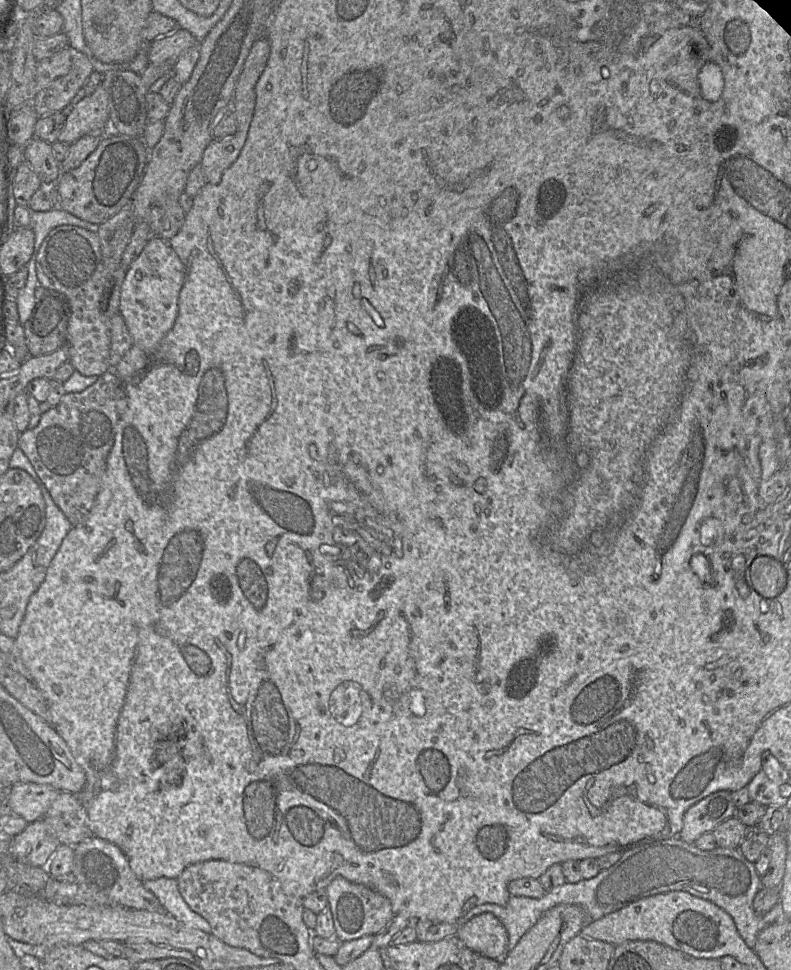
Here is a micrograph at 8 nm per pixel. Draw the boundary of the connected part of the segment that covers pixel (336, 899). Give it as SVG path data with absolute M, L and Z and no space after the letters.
M342 876L334 878L326 887L326 892L336 936L340 942L376 935L394 916L391 902L387 897L362 884L350 882Z

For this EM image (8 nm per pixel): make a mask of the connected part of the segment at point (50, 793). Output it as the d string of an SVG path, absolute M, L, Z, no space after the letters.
M17 782L7 793L7 804L29 824L44 817L60 792L48 784Z

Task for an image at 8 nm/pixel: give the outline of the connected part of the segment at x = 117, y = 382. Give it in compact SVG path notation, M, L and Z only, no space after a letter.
M110 369L101 376L99 376L98 380L93 385L86 388L85 390L81 392L66 393L61 398L60 402L57 405L51 407L46 412L42 413L40 421L36 427L28 428L22 433L20 433L17 447L21 449L23 453L27 456L36 474L38 475L44 487L51 495L53 501L64 513L64 515L67 517L67 519L69 520L69 522L73 527L79 526L86 521L95 503L106 470L107 457L114 444L115 435L117 431L117 423L119 421L120 416L123 414L126 408L127 408L127 394L124 387L124 381L117 375L115 370Z

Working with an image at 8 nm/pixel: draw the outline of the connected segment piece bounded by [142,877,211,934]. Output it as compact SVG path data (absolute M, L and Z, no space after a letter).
M161 877L142 882L144 888L157 897L166 913L188 927L199 929L208 934L211 933L209 923L184 901L176 879Z

